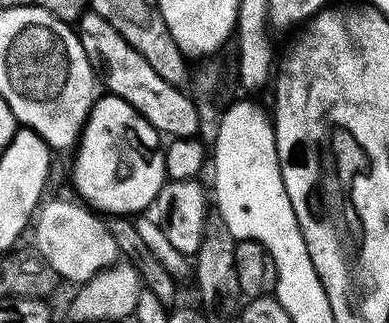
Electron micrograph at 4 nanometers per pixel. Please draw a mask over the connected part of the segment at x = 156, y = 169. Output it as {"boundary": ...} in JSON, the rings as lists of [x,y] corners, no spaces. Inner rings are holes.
{"boundary":[[[112,93],[105,97],[95,101],[78,139],[78,155],[74,158],[77,197],[87,207],[106,216],[138,216],[158,202],[158,193],[168,181],[164,168],[164,142],[152,124],[132,108],[132,104]]]}

